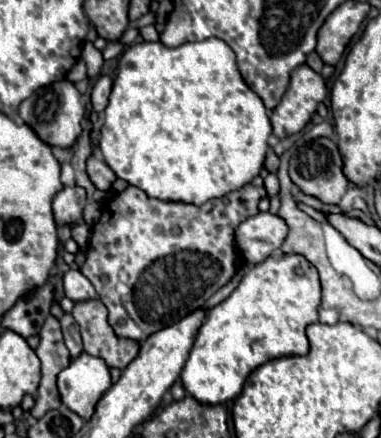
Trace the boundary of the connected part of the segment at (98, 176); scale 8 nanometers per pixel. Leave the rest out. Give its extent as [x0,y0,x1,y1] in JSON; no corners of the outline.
[87,156,117,192]

